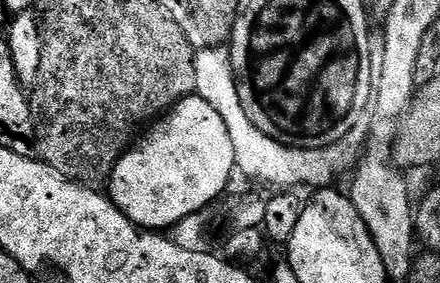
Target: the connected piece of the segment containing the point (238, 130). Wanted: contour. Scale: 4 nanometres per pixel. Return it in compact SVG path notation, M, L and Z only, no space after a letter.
M225 46L209 47L203 51L198 51L194 60L196 61L196 93L204 101L208 101L208 105L212 105L212 109L216 109L216 113L220 113L220 118L223 119L224 125L228 127L228 137L232 137L235 168L239 172L243 171L248 178L255 179L258 182L255 184L265 185L270 189L298 189L301 188L300 185L303 183L306 187L314 187L313 189L326 189L333 184L330 182L337 175L342 174L350 166L350 168L353 168L359 162L360 156L368 143L368 127L365 122L356 124L343 139L327 147L285 147L280 141L265 135L248 117L248 113L240 101L240 93L232 69L232 57Z

